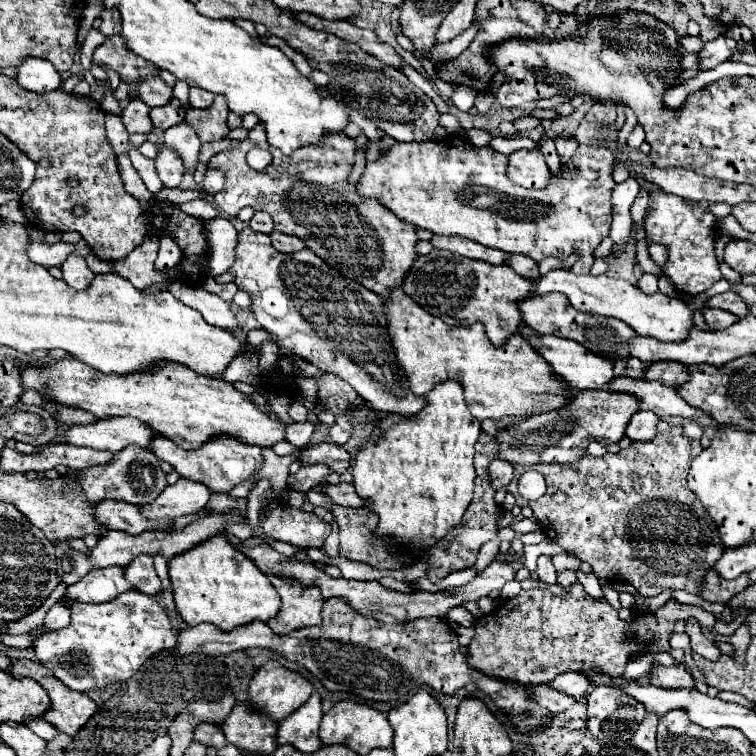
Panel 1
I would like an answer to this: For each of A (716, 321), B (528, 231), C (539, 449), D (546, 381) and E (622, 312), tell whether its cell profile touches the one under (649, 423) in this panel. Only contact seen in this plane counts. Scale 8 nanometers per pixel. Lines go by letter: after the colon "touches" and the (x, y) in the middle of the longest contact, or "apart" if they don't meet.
A: apart
B: apart
C: touches (629, 421)
D: apart
E: apart

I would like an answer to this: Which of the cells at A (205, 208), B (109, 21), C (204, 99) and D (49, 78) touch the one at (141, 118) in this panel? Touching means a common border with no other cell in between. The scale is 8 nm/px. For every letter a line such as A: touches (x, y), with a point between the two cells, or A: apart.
A: apart
B: apart
C: apart
D: apart

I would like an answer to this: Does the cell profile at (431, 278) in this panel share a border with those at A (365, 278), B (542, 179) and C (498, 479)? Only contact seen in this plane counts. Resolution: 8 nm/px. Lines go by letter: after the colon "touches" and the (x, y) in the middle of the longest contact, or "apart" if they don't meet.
A: touches (408, 271)
B: apart
C: apart

